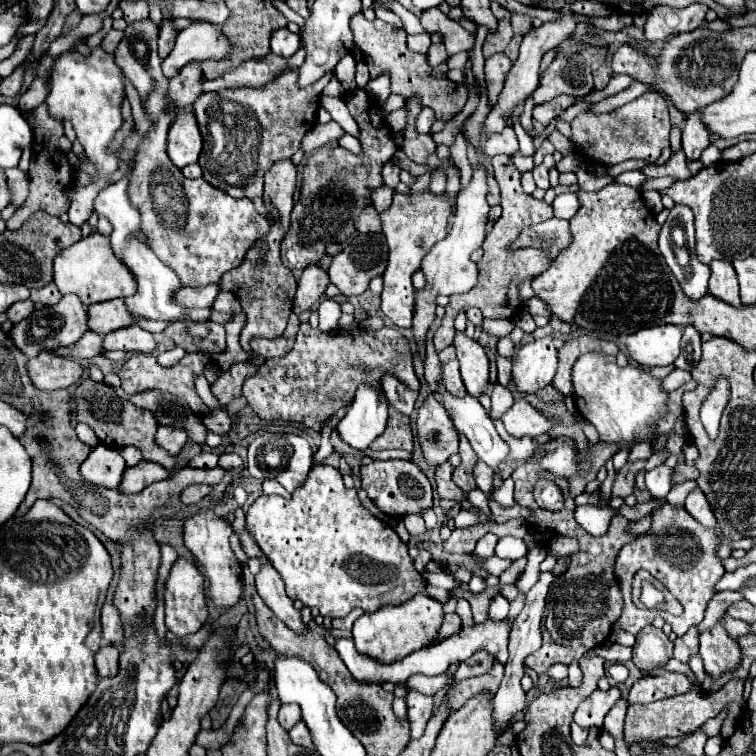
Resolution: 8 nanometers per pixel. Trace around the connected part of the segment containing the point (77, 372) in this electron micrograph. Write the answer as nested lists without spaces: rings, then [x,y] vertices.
[[[41,351],[27,361],[27,375],[35,389],[57,391],[75,385],[83,375],[83,367],[71,359],[55,357],[51,351]]]

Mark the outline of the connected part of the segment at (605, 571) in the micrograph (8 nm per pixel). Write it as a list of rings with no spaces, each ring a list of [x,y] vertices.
[[[523,465],[517,469],[517,473],[511,475],[515,481],[515,501],[519,505],[531,507],[535,511],[535,521],[533,529],[541,533],[541,543],[549,543],[557,539],[559,535],[569,535],[575,537],[581,545],[581,551],[571,557],[569,569],[559,575],[553,585],[549,587],[547,595],[547,605],[541,621],[541,635],[543,635],[543,645],[535,653],[531,653],[525,659],[525,665],[529,665],[535,673],[545,673],[553,663],[563,663],[569,665],[571,661],[581,659],[581,655],[587,649],[599,647],[611,633],[613,623],[621,617],[623,613],[623,595],[619,589],[619,579],[615,577],[615,559],[625,543],[631,543],[637,539],[637,535],[627,531],[629,521],[623,515],[615,515],[611,519],[609,531],[603,537],[591,537],[575,519],[573,519],[573,509],[575,503],[569,499],[569,507],[563,507],[563,511],[547,511],[547,509],[537,509],[535,497],[533,497],[533,487],[535,481],[541,477],[549,477],[549,473],[541,473],[537,465]]]

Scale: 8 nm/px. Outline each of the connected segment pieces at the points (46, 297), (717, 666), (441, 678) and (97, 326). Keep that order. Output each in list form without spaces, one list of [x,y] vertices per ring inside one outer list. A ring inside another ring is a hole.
[[[47,283],[47,285],[41,287],[41,289],[31,289],[31,299],[33,299],[35,303],[43,303],[43,305],[47,305],[47,307],[53,307],[61,297],[63,297],[63,295],[57,291],[55,283]]]
[[[715,625],[709,633],[703,633],[699,645],[699,655],[703,657],[705,671],[711,679],[719,679],[721,675],[737,669],[743,659],[739,645],[725,637],[725,629],[721,629],[721,625]]]
[[[445,673],[431,677],[417,674],[411,676],[407,687],[409,689],[421,689],[421,693],[424,695],[434,695],[447,686],[447,679]]]
[[[123,299],[103,301],[103,303],[89,307],[89,329],[97,331],[99,335],[113,333],[133,323],[135,323],[133,315],[129,315],[129,311],[125,309]]]

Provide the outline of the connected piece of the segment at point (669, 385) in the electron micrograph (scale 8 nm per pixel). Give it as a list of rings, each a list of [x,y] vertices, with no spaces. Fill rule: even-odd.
[[[673,369],[665,379],[663,379],[663,389],[667,391],[675,391],[677,387],[681,387],[683,383],[687,383],[691,379],[689,371],[683,371],[683,369]]]

